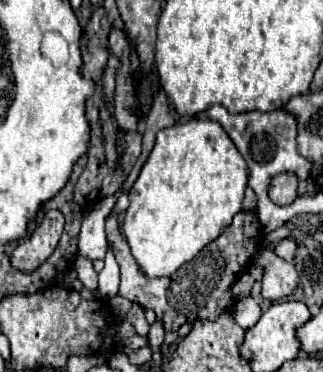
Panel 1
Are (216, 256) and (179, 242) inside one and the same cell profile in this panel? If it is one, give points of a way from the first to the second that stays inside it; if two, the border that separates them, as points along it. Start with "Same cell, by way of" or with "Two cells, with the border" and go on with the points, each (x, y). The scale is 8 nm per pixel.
Two cells, with the border (160, 277), (169, 277), (183, 263), (187, 263), (187, 261), (191, 261), (193, 257), (196, 257), (203, 247), (206, 247), (211, 241), (216, 241)

